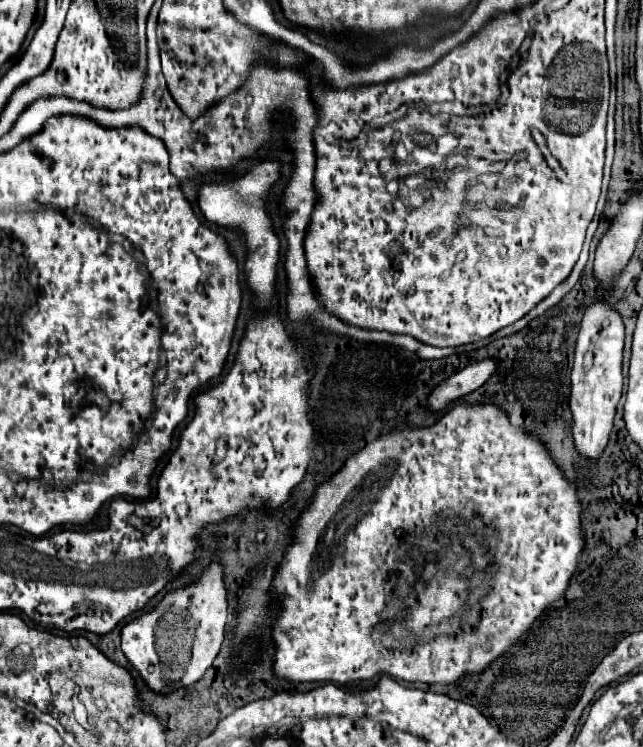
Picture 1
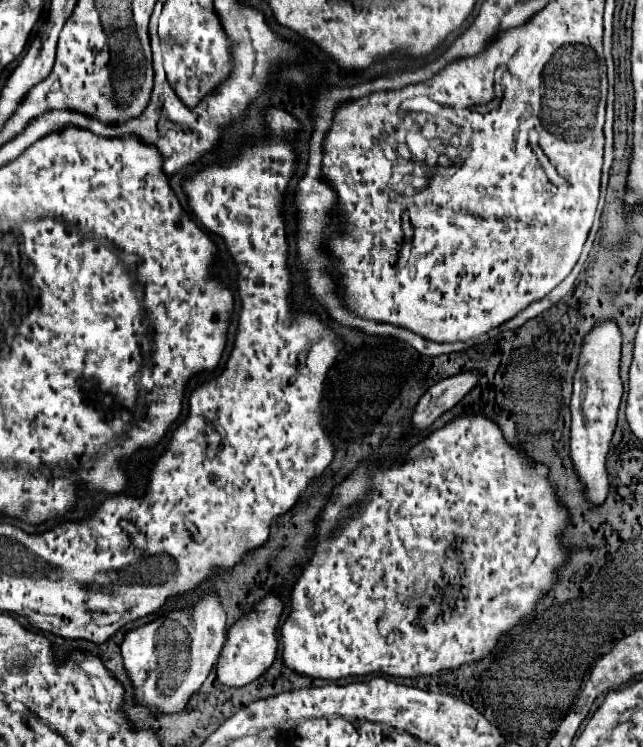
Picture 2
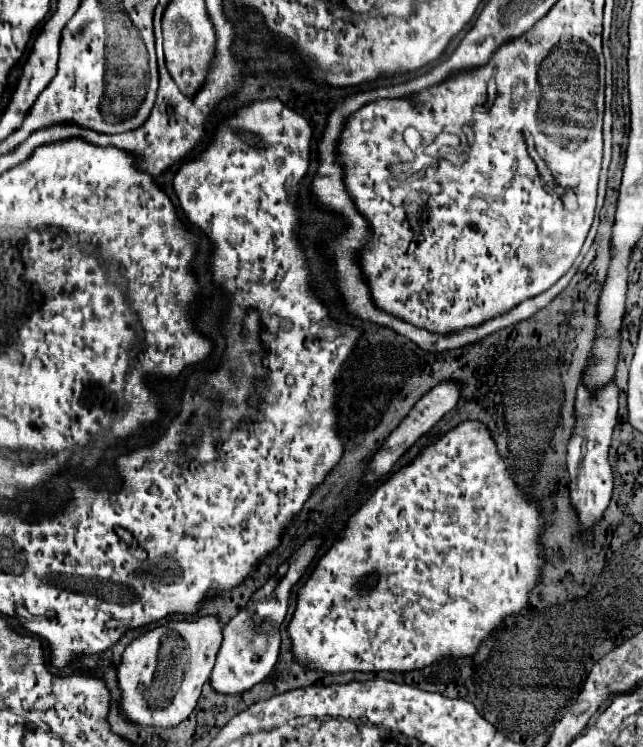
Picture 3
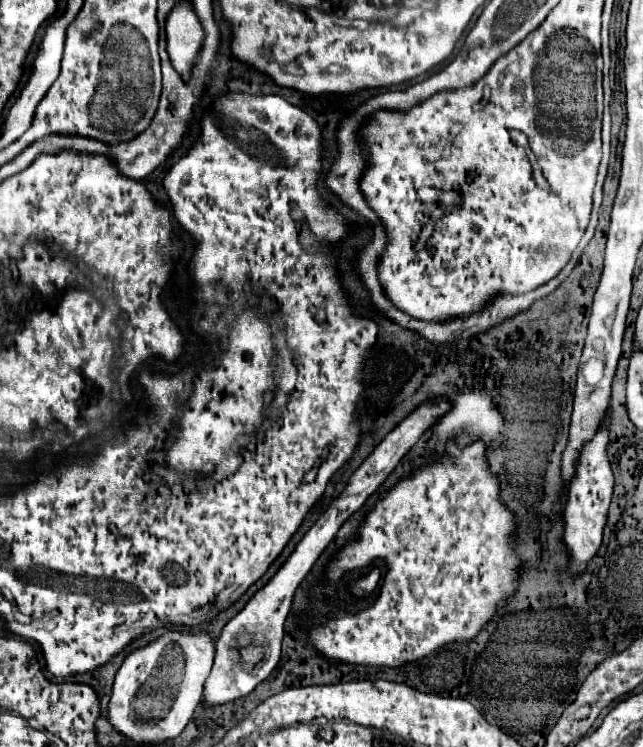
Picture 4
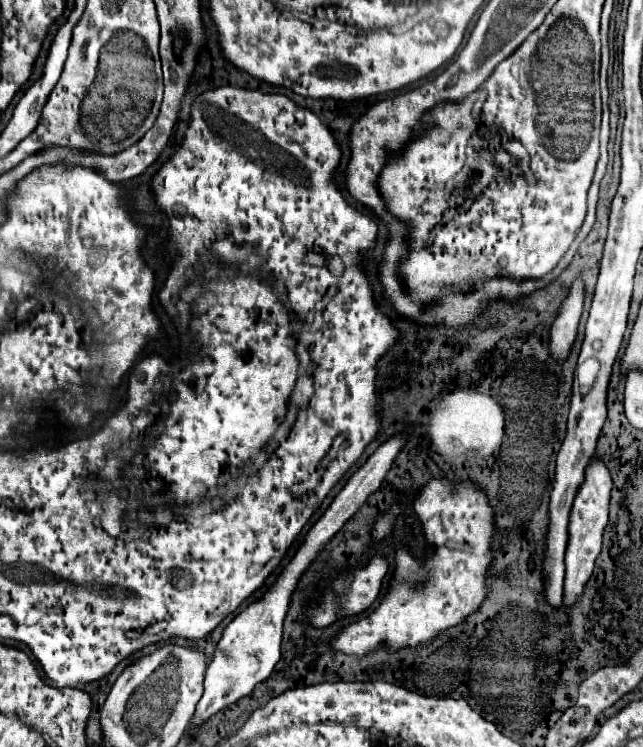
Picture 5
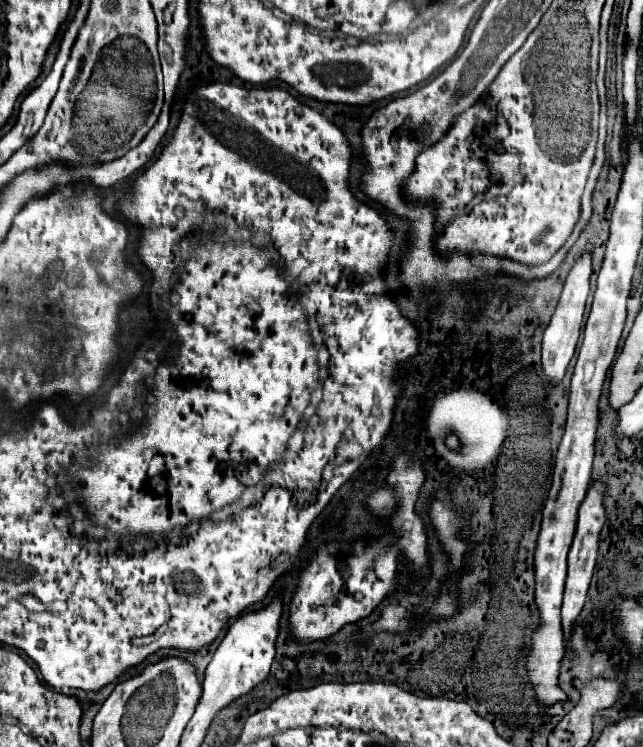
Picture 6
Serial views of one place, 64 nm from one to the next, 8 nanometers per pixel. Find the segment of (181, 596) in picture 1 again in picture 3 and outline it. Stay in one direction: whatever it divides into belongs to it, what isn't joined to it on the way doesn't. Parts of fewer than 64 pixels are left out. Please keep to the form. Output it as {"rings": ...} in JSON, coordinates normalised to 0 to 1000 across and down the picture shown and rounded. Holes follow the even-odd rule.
{"rings":[[[333,825],[305,833],[255,833],[255,838],[205,857],[184,894],[184,918],[190,924],[184,953],[218,975],[271,975],[286,967],[305,948],[314,918],[327,908],[342,862],[345,835]]]}

